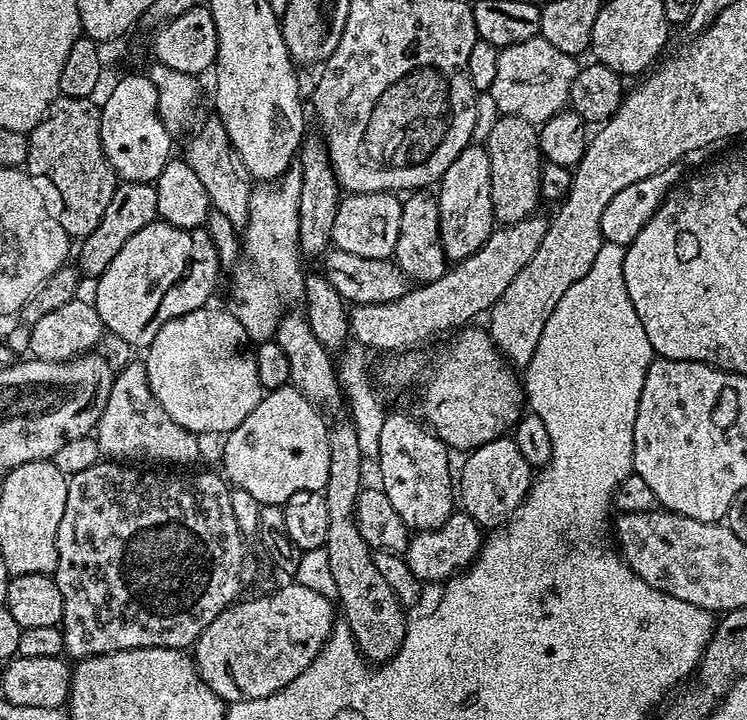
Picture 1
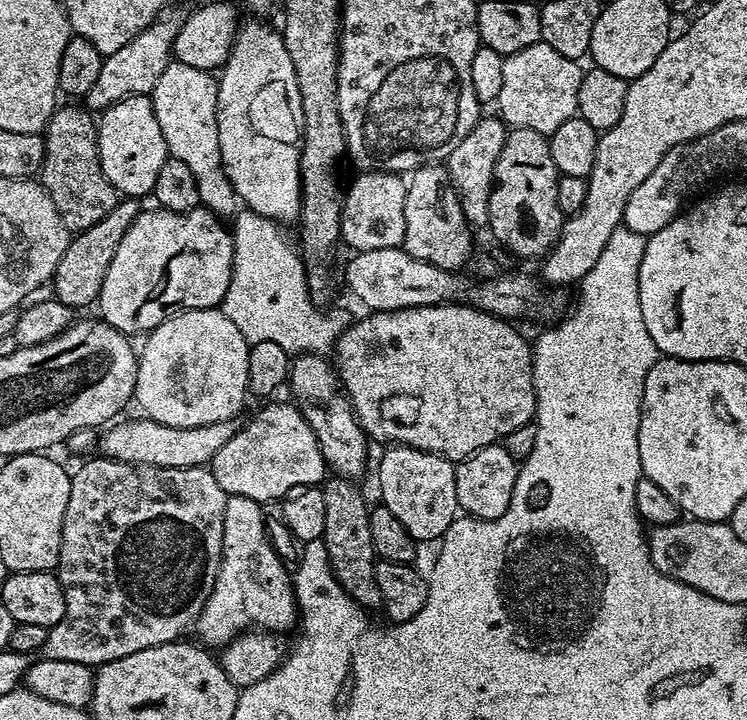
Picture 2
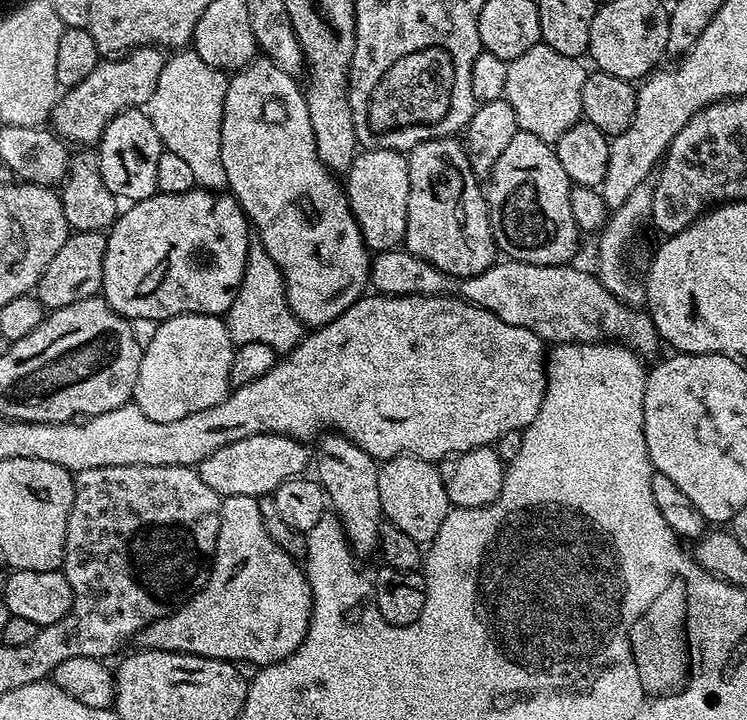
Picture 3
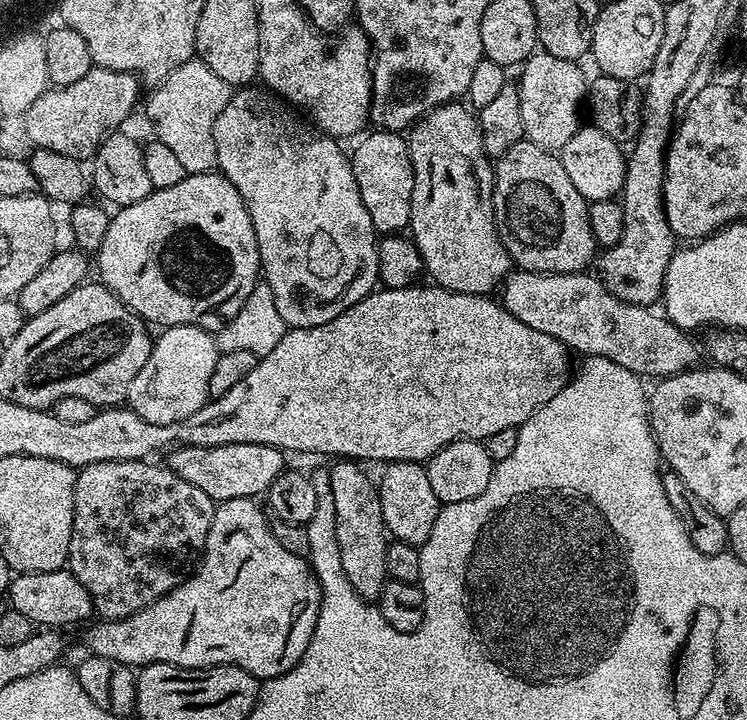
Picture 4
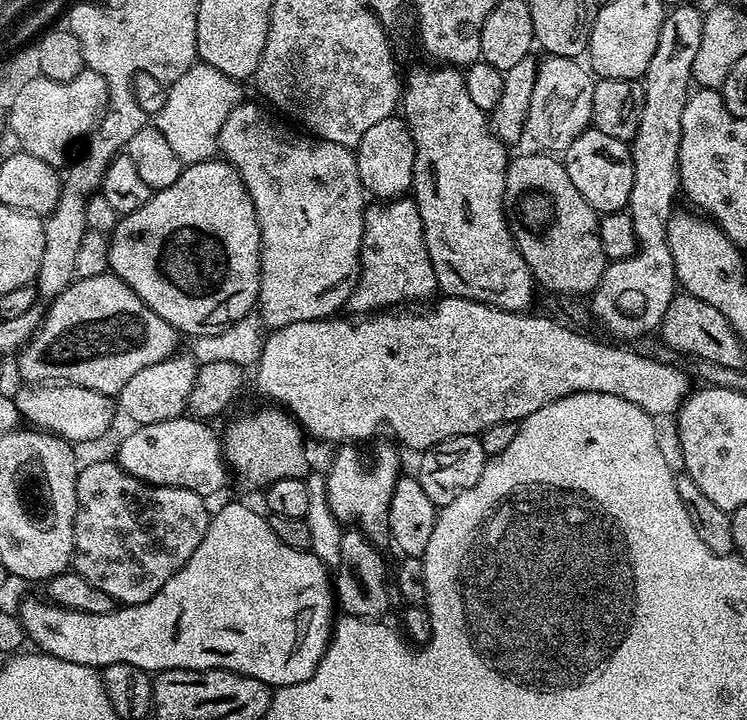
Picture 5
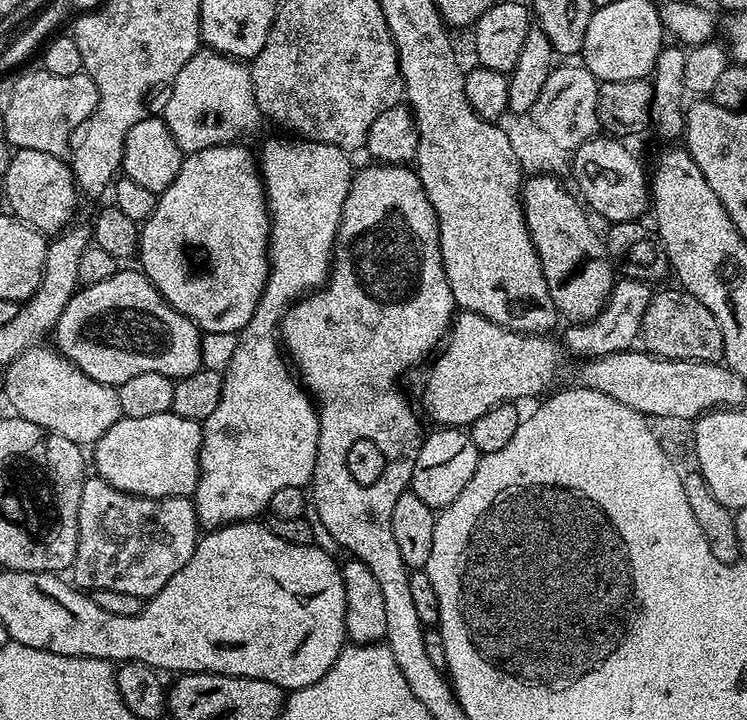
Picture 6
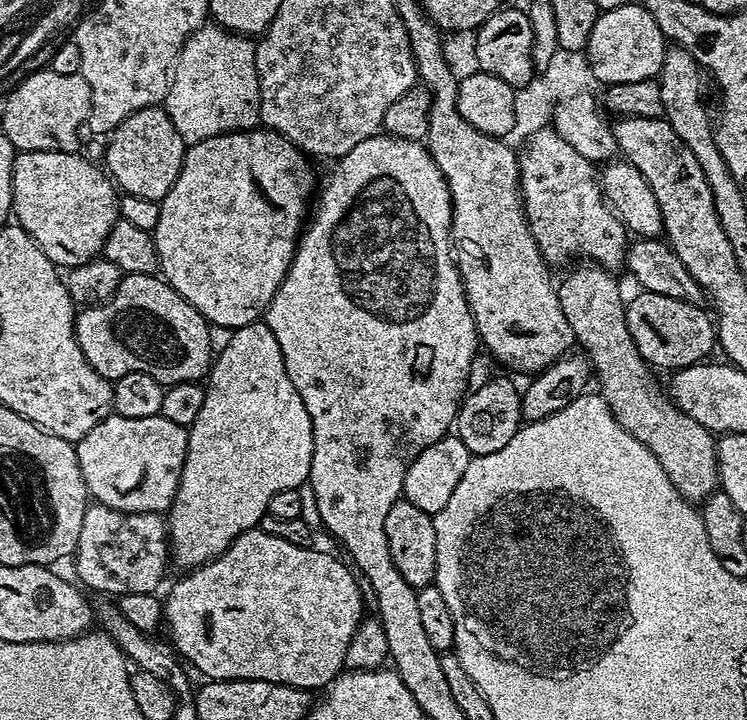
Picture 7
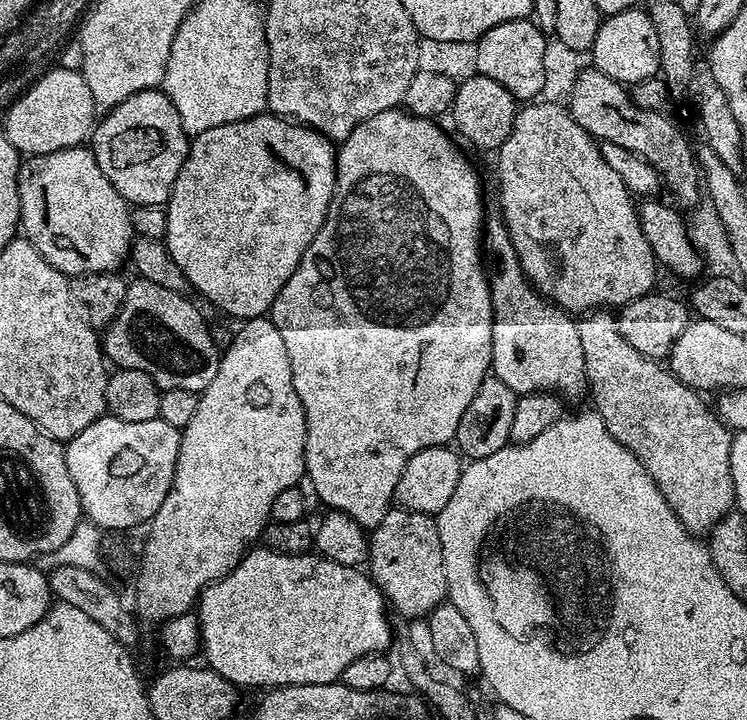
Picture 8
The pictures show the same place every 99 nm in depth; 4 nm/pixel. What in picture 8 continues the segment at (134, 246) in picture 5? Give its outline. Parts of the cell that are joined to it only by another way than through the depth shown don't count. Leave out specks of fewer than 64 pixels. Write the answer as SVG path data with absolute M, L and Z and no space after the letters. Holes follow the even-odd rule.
M271 114L251 116L238 122L226 122L226 126L213 126L212 129L202 130L202 134L191 137L186 162L182 162L178 178L174 178L172 193L166 205L166 234L163 239L170 258L178 262L178 270L182 270L187 287L193 288L197 297L205 296L218 311L233 316L236 322L263 317L278 298L282 286L286 286L290 274L294 274L302 254L310 246L310 242L314 242L318 230L322 230L322 222L328 213L336 185L336 153L333 141L327 140L321 132Z

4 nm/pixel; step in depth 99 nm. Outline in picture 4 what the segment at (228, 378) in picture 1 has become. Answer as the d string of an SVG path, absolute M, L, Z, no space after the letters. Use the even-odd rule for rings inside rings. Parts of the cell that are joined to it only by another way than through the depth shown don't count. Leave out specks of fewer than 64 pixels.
M174 326L164 328L161 333L161 336L155 337L150 358L146 358L146 366L142 366L134 382L130 382L126 404L146 422L166 426L170 422L182 422L182 418L190 418L194 410L202 410L202 406L208 403L210 374L214 374L214 364L218 362L221 351L217 348L216 336L198 326Z

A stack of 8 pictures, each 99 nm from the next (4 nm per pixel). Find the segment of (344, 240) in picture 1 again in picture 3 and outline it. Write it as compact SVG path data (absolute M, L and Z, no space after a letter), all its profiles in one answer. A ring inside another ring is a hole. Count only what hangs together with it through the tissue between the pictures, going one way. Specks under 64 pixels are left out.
M385 148L357 151L346 173L346 191L348 205L358 222L365 246L373 253L399 249L406 234L406 210L410 198L407 155Z

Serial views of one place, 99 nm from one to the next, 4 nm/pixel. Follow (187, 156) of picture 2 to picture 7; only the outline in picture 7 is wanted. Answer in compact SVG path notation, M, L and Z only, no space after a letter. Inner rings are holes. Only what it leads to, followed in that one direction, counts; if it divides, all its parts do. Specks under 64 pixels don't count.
M205 26L197 30L184 43L172 66L163 107L170 122L174 122L174 130L178 130L188 146L206 138L214 138L218 134L246 132L257 127L260 124L260 83L256 69L256 44L247 36L229 32L219 26Z

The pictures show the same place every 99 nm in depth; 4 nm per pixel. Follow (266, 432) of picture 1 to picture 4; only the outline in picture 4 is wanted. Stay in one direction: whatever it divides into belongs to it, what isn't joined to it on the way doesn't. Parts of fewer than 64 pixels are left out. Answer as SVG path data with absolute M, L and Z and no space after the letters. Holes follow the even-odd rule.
M227 444L226 446L177 446L167 453L166 464L178 478L198 486L213 502L230 498L260 498L285 471L285 453L269 444Z

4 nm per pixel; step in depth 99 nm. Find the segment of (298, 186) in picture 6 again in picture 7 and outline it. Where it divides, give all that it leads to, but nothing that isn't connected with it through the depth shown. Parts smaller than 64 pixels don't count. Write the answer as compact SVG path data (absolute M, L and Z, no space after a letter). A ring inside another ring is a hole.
M263 322L247 324L235 329L230 338L230 344L221 352L215 353L211 369L206 377L205 401L202 402L202 410L198 414L191 428L188 429L188 453L186 462L182 466L182 478L176 491L176 497L172 507L166 513L168 521L168 538L170 541L170 556L180 570L191 570L200 565L210 562L215 556L221 556L243 532L257 527L260 519L268 515L270 498L278 494L278 490L287 488L298 488L300 484L308 482L310 474L310 462L314 454L314 434L312 433L312 423L310 414L306 414L306 406L302 406L302 398L298 398L298 390L294 390L294 382L286 374L286 366L282 362L282 350L278 350L278 342L274 334Z

